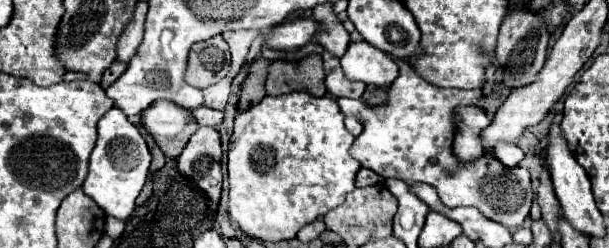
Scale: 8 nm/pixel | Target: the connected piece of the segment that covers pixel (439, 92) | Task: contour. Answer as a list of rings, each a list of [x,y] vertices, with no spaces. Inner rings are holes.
[[[395,58],[395,62],[399,76],[387,90],[387,104],[369,106],[362,99],[337,99],[345,117],[354,116],[365,122],[363,132],[351,146],[351,156],[359,160],[363,168],[383,178],[399,178],[409,186],[413,186],[413,182],[433,186],[447,208],[475,206],[485,218],[507,228],[519,228],[533,204],[529,170],[521,166],[505,168],[493,154],[483,154],[473,162],[457,162],[453,154],[453,112],[457,106],[477,106],[481,90],[437,88],[425,82],[406,60]]]

